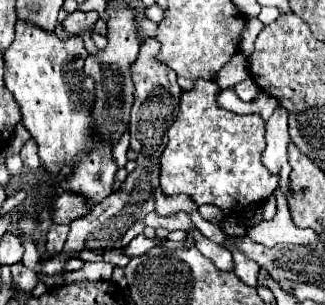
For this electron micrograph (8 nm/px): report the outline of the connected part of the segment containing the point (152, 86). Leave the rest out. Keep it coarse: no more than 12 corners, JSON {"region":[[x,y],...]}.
{"region":[[145,37],[129,131],[137,169],[71,223],[69,251],[123,249],[143,233],[181,87]]}

